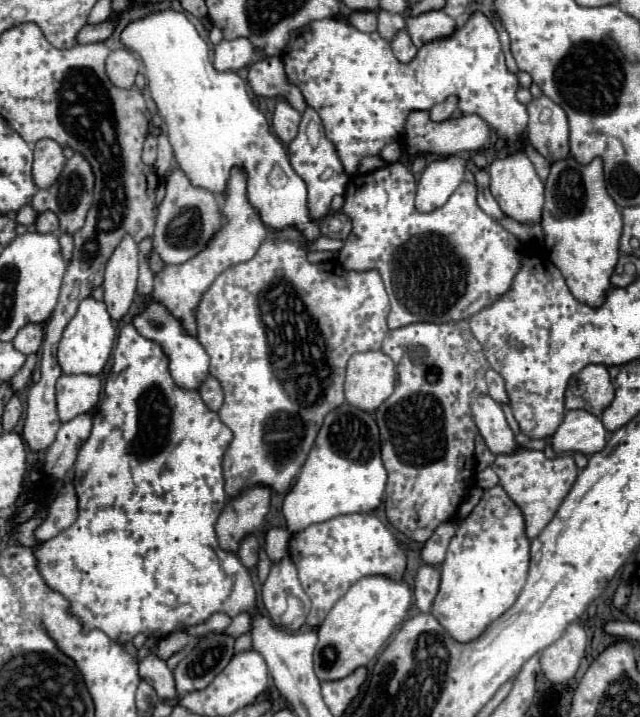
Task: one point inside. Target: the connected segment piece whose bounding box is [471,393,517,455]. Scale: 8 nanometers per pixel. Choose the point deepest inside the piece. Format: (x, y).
(492, 425)

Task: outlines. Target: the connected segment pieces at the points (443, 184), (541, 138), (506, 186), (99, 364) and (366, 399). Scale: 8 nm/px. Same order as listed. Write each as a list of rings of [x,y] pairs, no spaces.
[[[449,155],[431,161],[417,183],[415,207],[429,213],[441,207],[451,193],[461,185],[465,175],[465,159],[461,155]]]
[[[541,95],[527,105],[529,143],[549,161],[569,157],[569,125],[565,111],[549,97]]]
[[[515,151],[511,155],[497,157],[489,167],[491,177],[491,193],[497,199],[499,207],[519,223],[539,223],[541,207],[543,207],[543,181],[535,173],[535,167],[527,159],[525,151]]]
[[[87,297],[81,301],[75,317],[69,321],[69,325],[63,331],[59,351],[57,351],[57,361],[63,369],[63,373],[87,373],[87,375],[99,375],[111,355],[113,343],[117,336],[113,321],[105,309],[103,301],[95,301],[93,297]]]
[[[383,351],[357,353],[347,363],[345,397],[357,409],[375,411],[395,389],[395,363]]]

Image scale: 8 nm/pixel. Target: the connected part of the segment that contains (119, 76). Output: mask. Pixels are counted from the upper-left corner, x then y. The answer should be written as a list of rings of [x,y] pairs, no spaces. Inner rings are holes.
[[[117,49],[107,57],[107,75],[115,87],[129,89],[135,83],[139,63],[127,49]]]

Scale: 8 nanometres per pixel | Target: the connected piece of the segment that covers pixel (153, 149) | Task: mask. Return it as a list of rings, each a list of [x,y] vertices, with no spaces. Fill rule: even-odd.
[[[149,135],[145,139],[145,147],[143,147],[143,163],[153,167],[155,159],[157,159],[157,139],[153,135]]]

